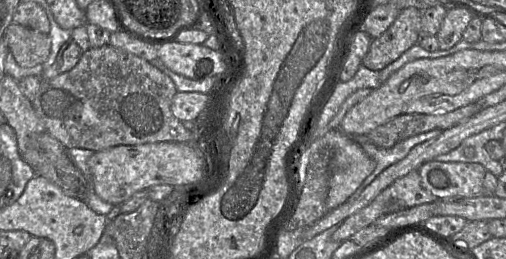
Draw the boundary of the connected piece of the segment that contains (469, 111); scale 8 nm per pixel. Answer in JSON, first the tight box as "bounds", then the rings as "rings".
{"bounds":[359,103,483,149],"rings":[[[471,103],[466,106],[460,107],[454,111],[441,114],[402,114],[378,126],[370,133],[362,134],[359,136],[367,136],[368,141],[376,147],[388,149],[409,137],[434,129],[446,130],[448,128],[451,128],[459,124],[460,122],[470,118],[471,116],[476,114],[481,108],[483,108],[481,105],[477,103]]]}

